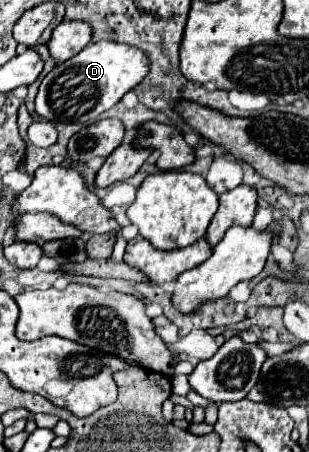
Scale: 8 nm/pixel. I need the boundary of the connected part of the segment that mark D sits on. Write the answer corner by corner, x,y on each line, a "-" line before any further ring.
94,41
78,55
56,65
40,83
36,113
54,123
92,123
114,107
124,93
148,75
148,57
138,47
116,41

